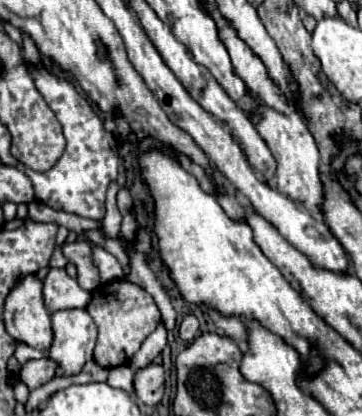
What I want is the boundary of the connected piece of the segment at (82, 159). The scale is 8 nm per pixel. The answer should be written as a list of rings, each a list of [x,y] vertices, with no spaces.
[[[37,65],[33,73],[37,81],[37,91],[43,95],[51,111],[57,115],[63,125],[63,133],[69,139],[69,145],[57,165],[45,173],[23,171],[35,189],[35,199],[49,205],[51,209],[61,209],[67,213],[75,213],[85,219],[101,219],[105,215],[105,191],[109,181],[117,179],[119,170],[119,154],[117,139],[113,133],[107,133],[103,127],[103,119],[97,109],[75,89],[73,83],[57,77],[45,65]]]

